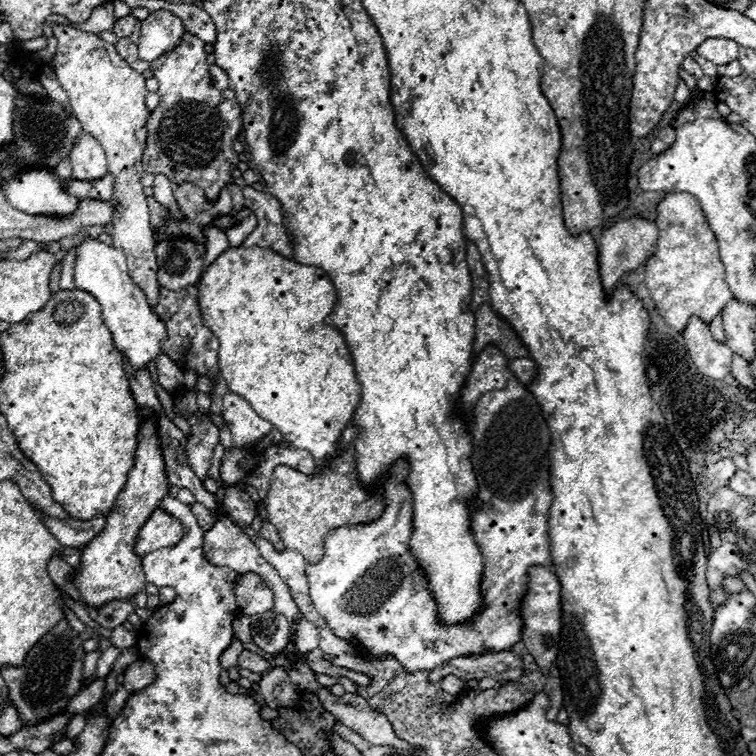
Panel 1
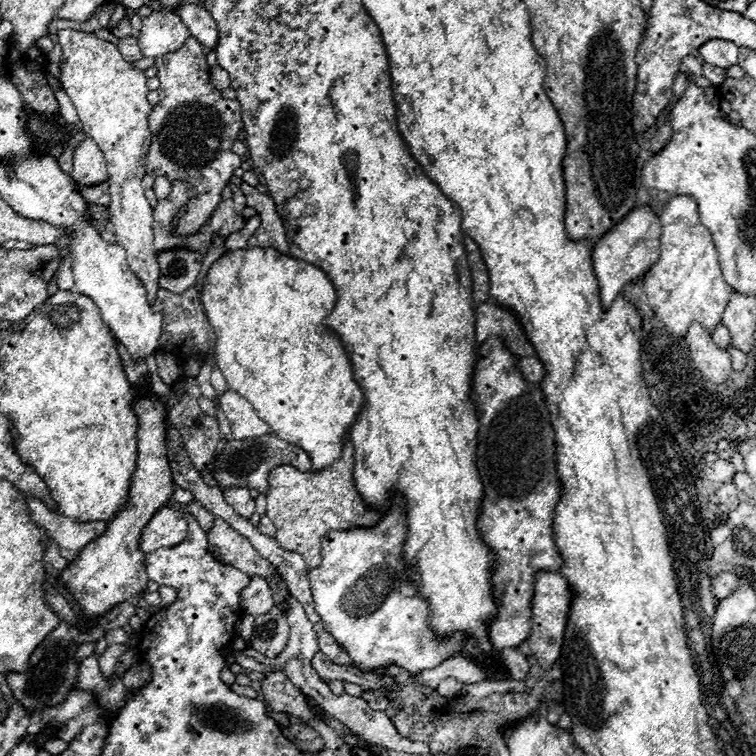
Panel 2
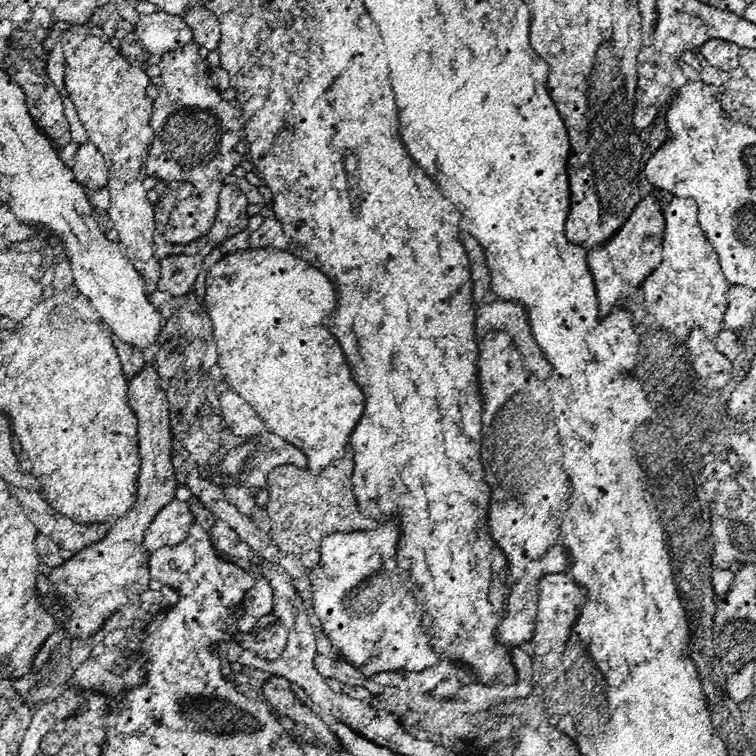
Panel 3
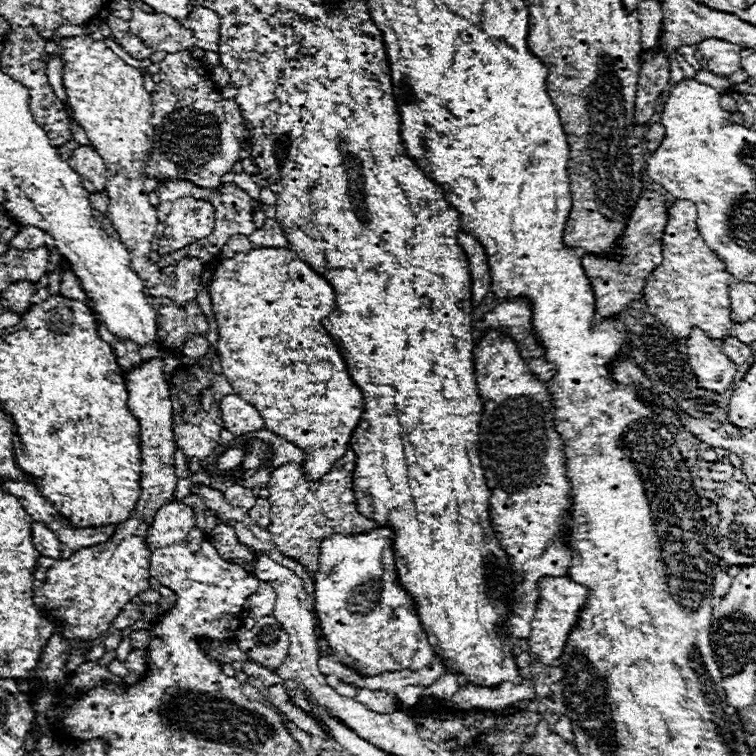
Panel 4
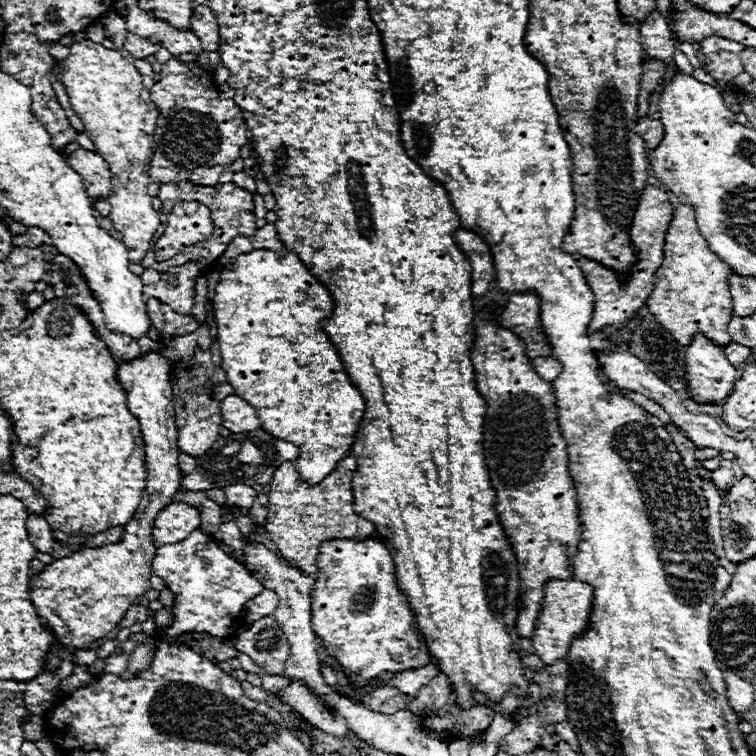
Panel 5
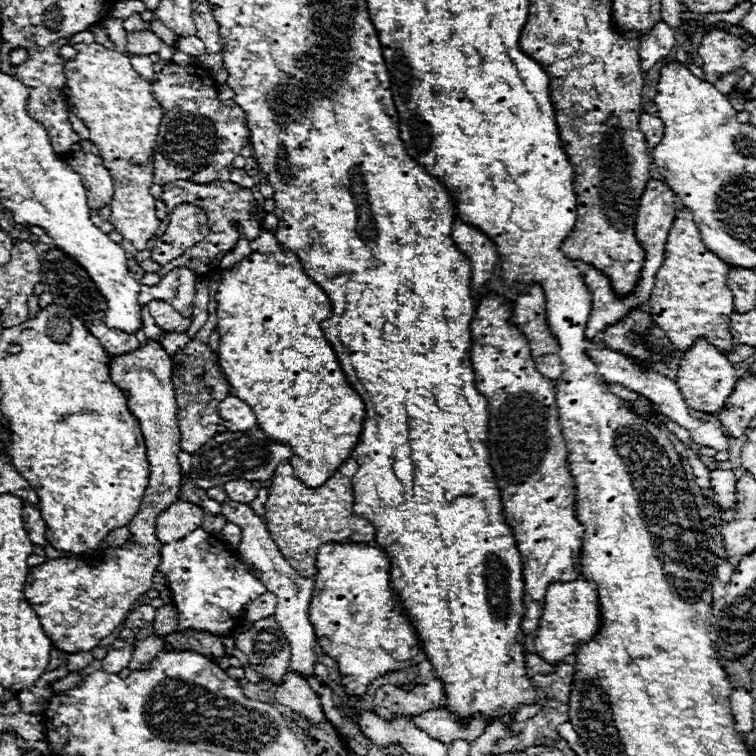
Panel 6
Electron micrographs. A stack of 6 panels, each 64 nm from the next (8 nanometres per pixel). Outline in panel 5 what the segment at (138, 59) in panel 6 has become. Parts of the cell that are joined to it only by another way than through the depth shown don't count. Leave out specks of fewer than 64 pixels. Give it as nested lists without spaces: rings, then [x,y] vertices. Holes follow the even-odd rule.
[[[136,59],[134,62],[136,70],[140,72],[142,80],[144,80],[144,86],[148,86],[148,90],[154,86],[154,72],[152,69],[152,64],[146,61],[146,59]]]

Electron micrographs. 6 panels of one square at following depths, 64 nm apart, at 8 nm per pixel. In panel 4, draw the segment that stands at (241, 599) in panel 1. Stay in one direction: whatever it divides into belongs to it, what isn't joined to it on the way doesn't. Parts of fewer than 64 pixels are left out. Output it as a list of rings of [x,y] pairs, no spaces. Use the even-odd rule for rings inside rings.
[[[262,582],[260,590],[256,590],[256,594],[252,594],[252,598],[248,598],[248,602],[244,602],[244,608],[246,608],[248,616],[262,618],[262,616],[272,614],[274,602],[276,602],[276,592],[272,590],[272,586]]]

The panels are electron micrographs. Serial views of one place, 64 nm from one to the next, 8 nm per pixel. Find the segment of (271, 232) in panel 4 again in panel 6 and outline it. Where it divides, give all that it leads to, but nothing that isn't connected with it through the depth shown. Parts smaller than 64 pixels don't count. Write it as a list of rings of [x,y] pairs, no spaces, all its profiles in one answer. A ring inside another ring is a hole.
[[[260,230],[260,238],[252,240],[250,248],[252,248],[252,252],[274,252],[274,250],[280,250],[282,246],[278,244],[278,240],[272,232]]]

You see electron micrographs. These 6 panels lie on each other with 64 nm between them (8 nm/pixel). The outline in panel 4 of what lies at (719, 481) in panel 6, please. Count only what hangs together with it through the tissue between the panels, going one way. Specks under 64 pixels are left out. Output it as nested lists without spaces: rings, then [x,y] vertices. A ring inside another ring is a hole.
[[[716,462],[716,464],[710,468],[710,478],[712,478],[712,480],[732,480],[732,474],[734,474],[734,466],[732,466],[732,464]]]

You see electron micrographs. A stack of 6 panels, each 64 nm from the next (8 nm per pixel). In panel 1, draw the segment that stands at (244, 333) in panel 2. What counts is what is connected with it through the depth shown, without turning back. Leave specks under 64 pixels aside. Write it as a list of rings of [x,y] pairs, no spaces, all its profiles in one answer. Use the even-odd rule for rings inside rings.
[[[240,246],[222,252],[204,272],[196,288],[204,326],[220,340],[218,370],[228,388],[240,394],[260,418],[272,422],[274,430],[278,430],[286,442],[308,450],[316,466],[324,466],[330,458],[336,458],[336,444],[342,430],[352,422],[360,402],[360,384],[344,338],[324,324],[324,318],[336,304],[336,288],[330,278],[320,268],[298,264],[270,248]]]

